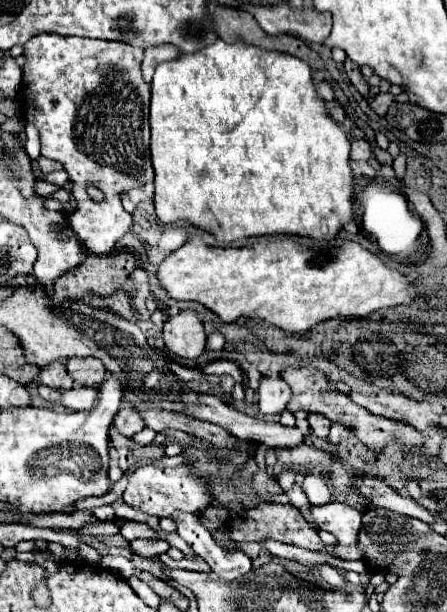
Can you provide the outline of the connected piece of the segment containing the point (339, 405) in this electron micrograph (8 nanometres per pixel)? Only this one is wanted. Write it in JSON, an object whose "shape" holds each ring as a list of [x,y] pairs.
{"shape":[[[287,367],[281,371],[281,377],[287,381],[287,385],[291,387],[293,391],[293,397],[291,401],[287,403],[287,411],[295,413],[299,409],[307,411],[307,413],[323,413],[325,417],[329,417],[333,423],[343,423],[351,429],[355,429],[359,433],[359,439],[373,451],[381,451],[385,449],[389,443],[397,441],[401,445],[405,445],[407,449],[417,449],[423,439],[421,439],[421,433],[415,431],[413,427],[401,423],[401,421],[393,421],[393,419],[387,419],[387,417],[377,417],[377,415],[371,415],[369,411],[365,411],[363,407],[355,405],[349,395],[345,393],[339,393],[339,391],[333,391],[329,387],[329,379],[325,379],[325,375],[321,375],[317,369],[313,367]]]}

